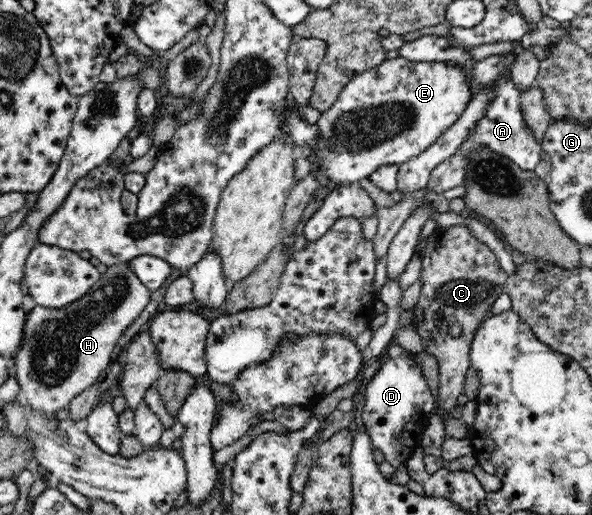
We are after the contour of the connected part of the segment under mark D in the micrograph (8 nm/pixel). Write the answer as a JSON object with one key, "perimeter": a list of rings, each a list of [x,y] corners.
{"perimeter":[[[396,345],[384,351],[389,360],[380,367],[375,377],[366,385],[366,405],[362,415],[364,427],[369,430],[373,448],[385,455],[395,469],[404,466],[420,444],[428,421],[434,415],[434,399],[423,371],[412,359],[414,353]]]}

